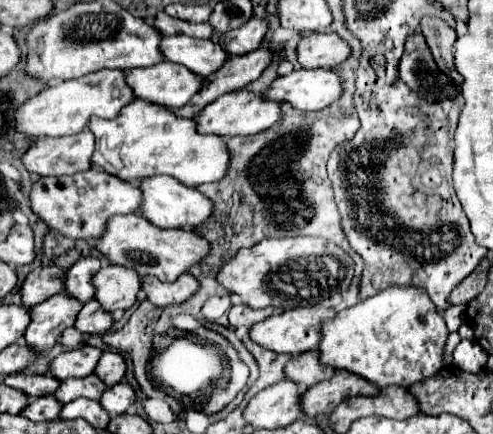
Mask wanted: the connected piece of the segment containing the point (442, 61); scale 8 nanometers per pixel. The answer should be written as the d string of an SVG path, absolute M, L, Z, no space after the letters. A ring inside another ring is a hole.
M442 17L422 19L420 29L428 41L428 47L432 51L436 65L440 67L440 71L444 71L452 79L452 83L460 85L462 77L458 75L458 71L454 67L454 41L456 41L454 29Z

